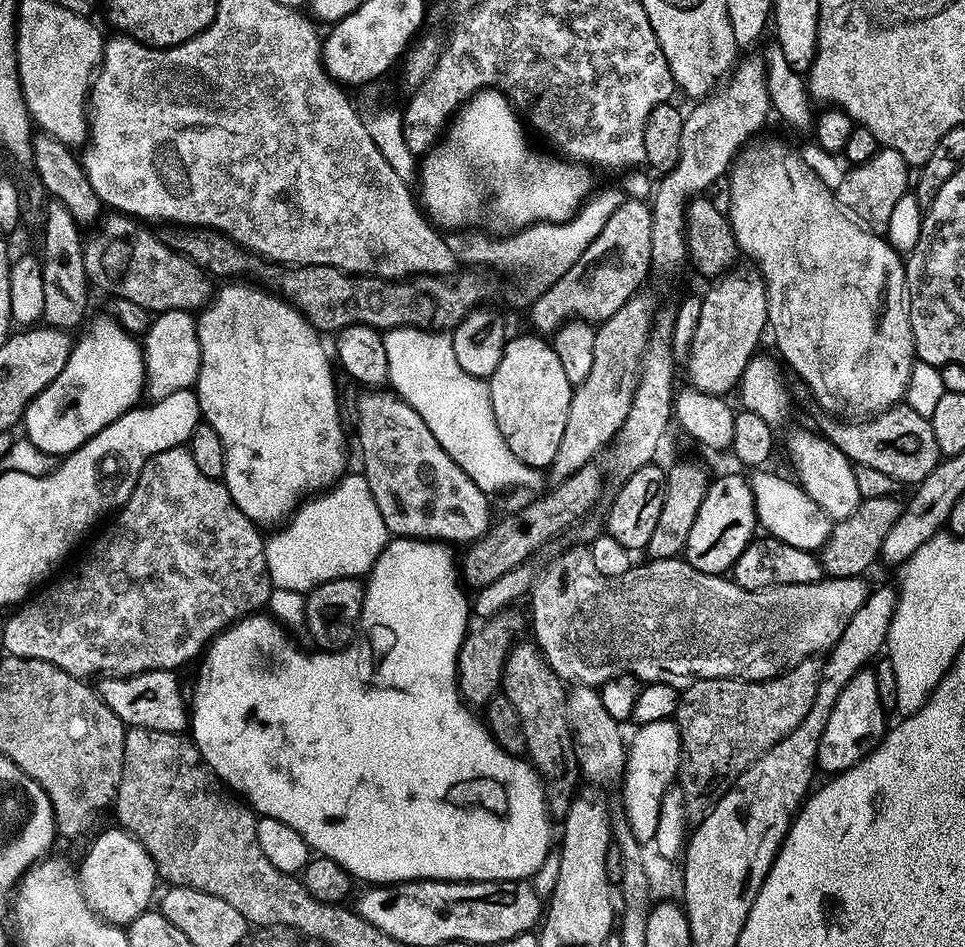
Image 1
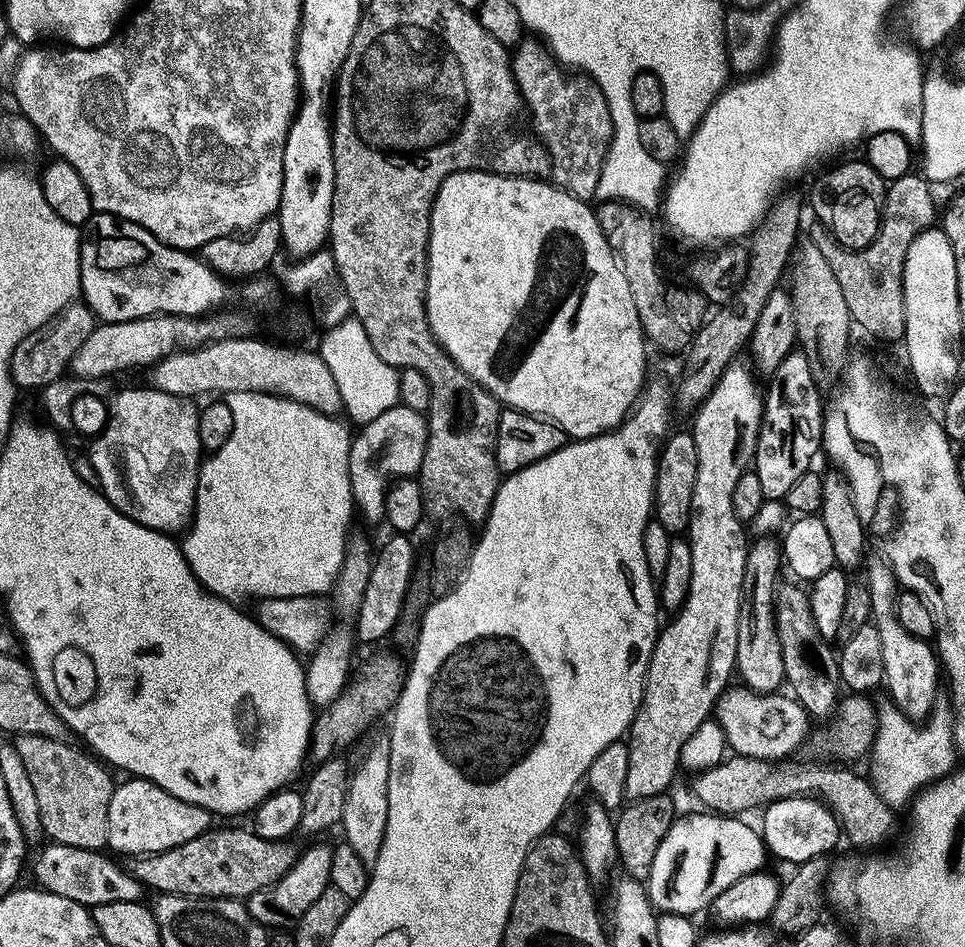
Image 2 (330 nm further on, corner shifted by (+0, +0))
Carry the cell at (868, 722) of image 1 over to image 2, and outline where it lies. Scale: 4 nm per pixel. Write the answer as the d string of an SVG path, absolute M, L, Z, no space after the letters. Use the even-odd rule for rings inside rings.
M797 795L776 800L763 809L764 828L762 835L765 849L780 860L789 860L799 866L807 860L827 857L827 852L842 840L842 827L835 813L815 795Z

